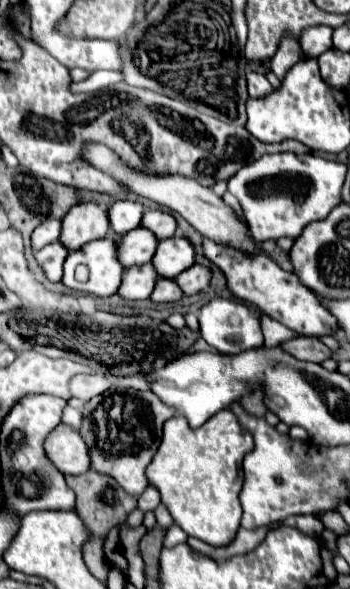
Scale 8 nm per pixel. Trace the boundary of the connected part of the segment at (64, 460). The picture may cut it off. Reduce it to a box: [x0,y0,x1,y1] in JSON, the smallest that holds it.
[43,424,89,476]

